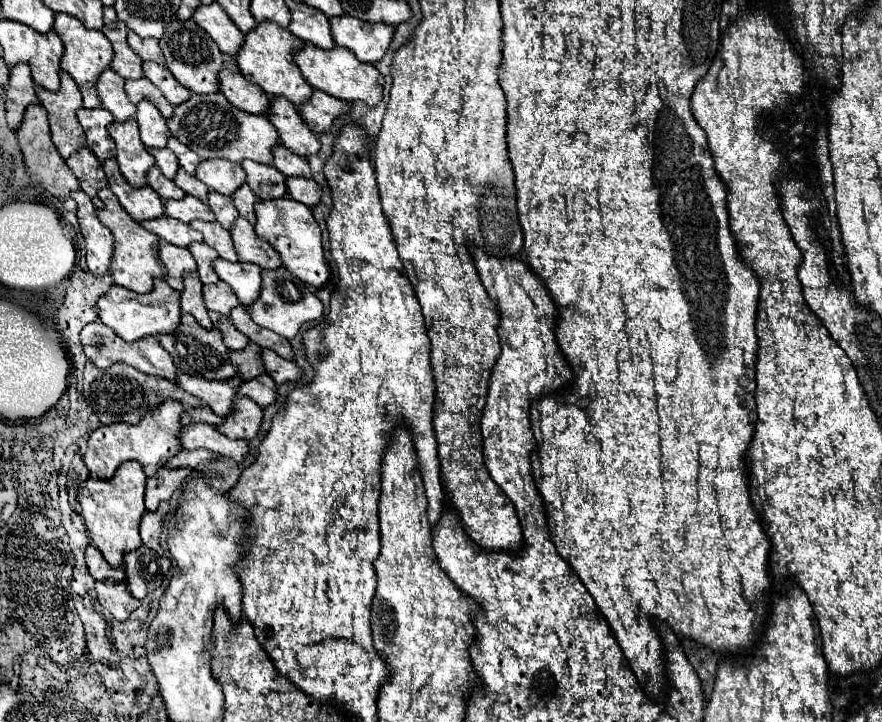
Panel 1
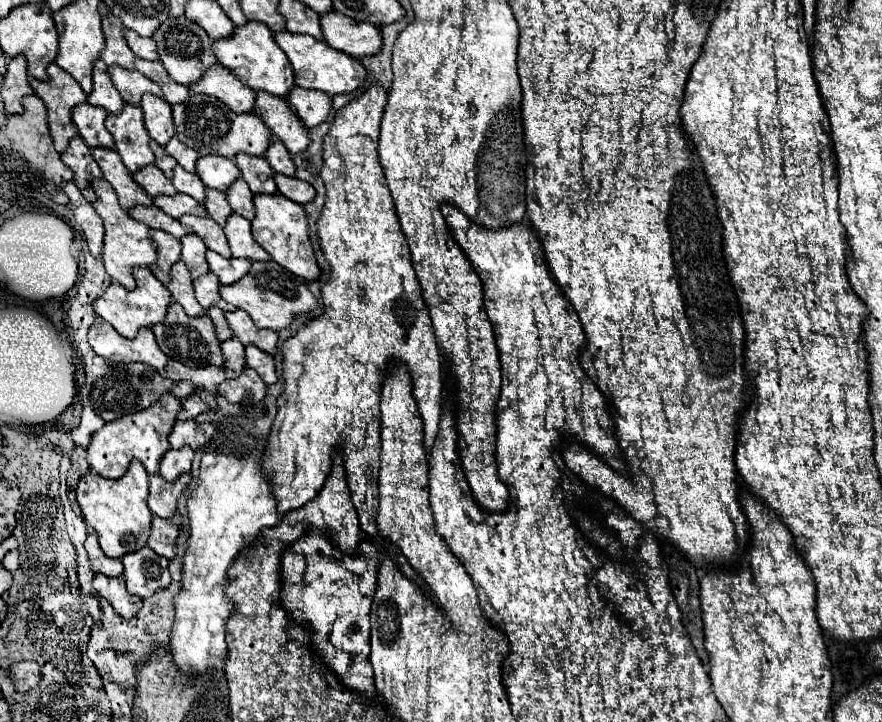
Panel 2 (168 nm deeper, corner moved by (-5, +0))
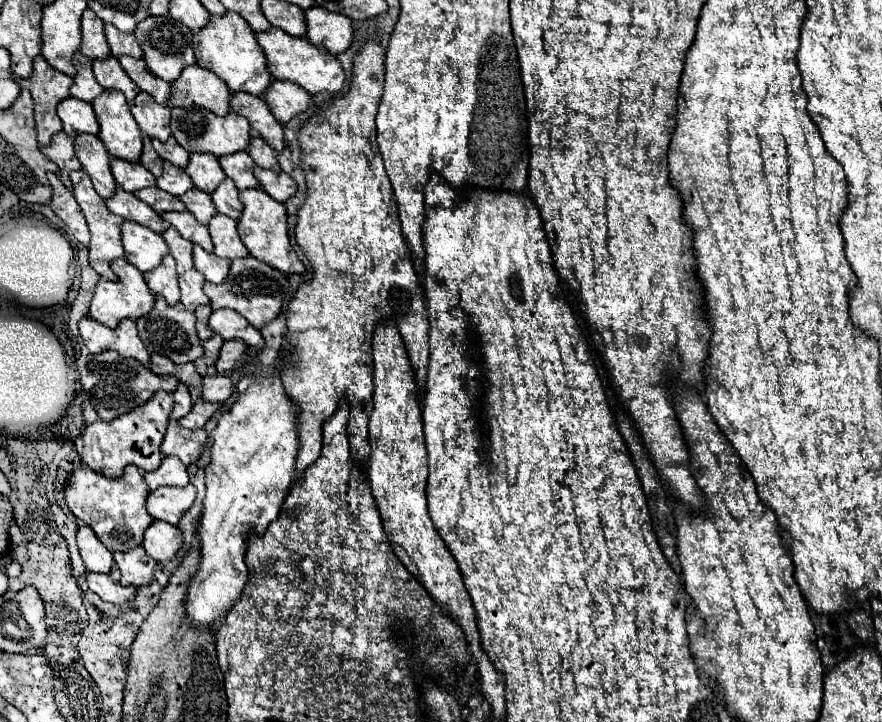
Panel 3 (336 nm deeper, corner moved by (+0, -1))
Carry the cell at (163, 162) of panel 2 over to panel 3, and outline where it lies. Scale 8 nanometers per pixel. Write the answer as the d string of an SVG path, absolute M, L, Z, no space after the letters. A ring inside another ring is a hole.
M144 136L144 150L142 150L142 158L140 158L140 162L158 178L160 174L162 174L162 164L164 164L164 160L154 152L154 148L152 148L152 140L148 138L148 136Z

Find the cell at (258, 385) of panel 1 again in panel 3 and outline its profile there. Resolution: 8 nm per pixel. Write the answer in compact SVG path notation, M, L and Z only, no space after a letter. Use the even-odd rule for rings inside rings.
M210 368L202 382L204 382L202 398L208 400L208 402L226 402L232 396L232 382L230 382L230 378L218 374L216 368Z

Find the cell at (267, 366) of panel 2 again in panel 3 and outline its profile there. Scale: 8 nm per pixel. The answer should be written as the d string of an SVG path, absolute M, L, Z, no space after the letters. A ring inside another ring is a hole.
M240 340L224 342L224 346L220 350L220 356L218 356L218 362L216 362L216 370L220 374L226 374L226 372L234 370L248 356L248 350L250 350L250 346L242 344Z

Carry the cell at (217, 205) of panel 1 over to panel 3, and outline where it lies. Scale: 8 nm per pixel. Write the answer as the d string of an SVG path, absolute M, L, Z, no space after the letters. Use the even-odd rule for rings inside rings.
M192 188L190 192L186 192L180 200L190 208L190 212L192 212L202 224L208 224L208 222L212 220L212 216L216 214L212 196L206 194L206 192L202 192L202 190L198 190L198 188Z

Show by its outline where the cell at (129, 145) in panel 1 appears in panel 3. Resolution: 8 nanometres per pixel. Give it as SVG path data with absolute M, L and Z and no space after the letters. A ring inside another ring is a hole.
M106 90L92 102L96 118L100 122L98 138L106 144L112 158L126 162L140 162L142 132L132 118L126 96L118 90Z

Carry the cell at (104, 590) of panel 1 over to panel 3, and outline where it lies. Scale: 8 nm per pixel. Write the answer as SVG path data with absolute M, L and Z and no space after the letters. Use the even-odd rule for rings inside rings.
M116 568L108 574L88 572L86 580L88 580L88 588L92 592L96 592L104 602L110 602L116 606L126 606L136 596L134 586L122 586L120 584L120 572Z

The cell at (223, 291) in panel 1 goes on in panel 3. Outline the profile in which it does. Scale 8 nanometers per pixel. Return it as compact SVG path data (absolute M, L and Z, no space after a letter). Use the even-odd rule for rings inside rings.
M188 270L186 274L180 276L180 292L182 292L182 298L180 302L188 308L188 310L196 310L200 304L208 304L208 296L202 292L202 286L204 286L204 276L198 272L198 270Z

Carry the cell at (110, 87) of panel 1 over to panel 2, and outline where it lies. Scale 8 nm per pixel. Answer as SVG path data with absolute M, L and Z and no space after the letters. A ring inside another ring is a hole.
M101 59L93 61L93 91L87 95L87 103L103 107L111 113L119 113L123 109L123 99L113 87L111 77L107 75L107 65Z

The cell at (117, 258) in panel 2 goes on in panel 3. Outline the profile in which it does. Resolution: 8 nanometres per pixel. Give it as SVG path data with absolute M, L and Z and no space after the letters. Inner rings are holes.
M78 170L78 172L72 172L70 174L70 180L74 184L74 198L78 200L84 216L86 216L86 222L90 226L90 234L92 234L92 240L90 240L90 266L104 278L104 280L116 280L116 274L110 270L110 262L116 260L116 258L124 258L124 248L122 248L122 218L118 218L116 214L112 214L108 208L106 208L106 202L94 192L94 186L92 186L92 180L90 176L86 176L86 172Z

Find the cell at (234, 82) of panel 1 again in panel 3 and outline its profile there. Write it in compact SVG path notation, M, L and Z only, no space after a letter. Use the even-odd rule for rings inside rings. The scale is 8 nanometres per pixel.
M188 66L180 74L180 78L172 82L170 104L172 106L202 106L206 110L212 110L218 116L226 116L230 114L230 96L232 96L230 88L214 72L204 70L200 66Z

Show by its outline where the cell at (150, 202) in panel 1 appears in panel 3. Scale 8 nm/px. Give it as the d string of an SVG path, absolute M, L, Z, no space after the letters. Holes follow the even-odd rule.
M78 134L74 138L74 150L76 150L78 160L82 162L84 172L88 172L88 176L92 178L94 190L102 198L114 196L118 184L112 176L110 156L108 156L102 140L98 136L92 136L92 134Z

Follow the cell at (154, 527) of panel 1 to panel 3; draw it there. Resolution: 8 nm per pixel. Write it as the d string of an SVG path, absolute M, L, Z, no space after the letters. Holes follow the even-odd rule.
M154 520L144 532L144 550L158 562L172 560L182 546L182 530L178 526Z

